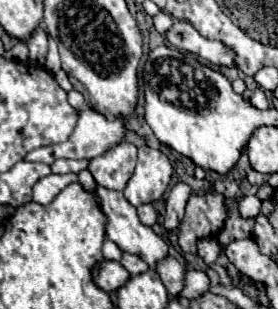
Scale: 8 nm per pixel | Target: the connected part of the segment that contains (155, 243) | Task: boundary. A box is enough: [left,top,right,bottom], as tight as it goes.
[78,169,168,269]

